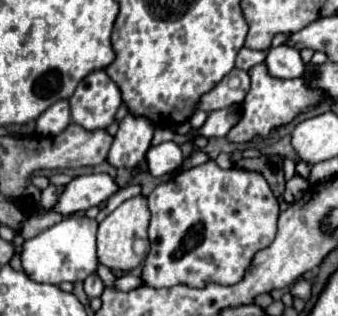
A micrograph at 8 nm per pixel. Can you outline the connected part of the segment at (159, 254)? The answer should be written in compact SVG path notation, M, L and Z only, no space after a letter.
M207 161L185 173L179 173L173 181L161 183L147 197L149 201L149 253L143 261L141 281L149 287L173 287L189 285L203 287L209 283L235 285L243 279L255 253L265 249L275 239L279 201L261 173L245 169L221 169L215 161Z

